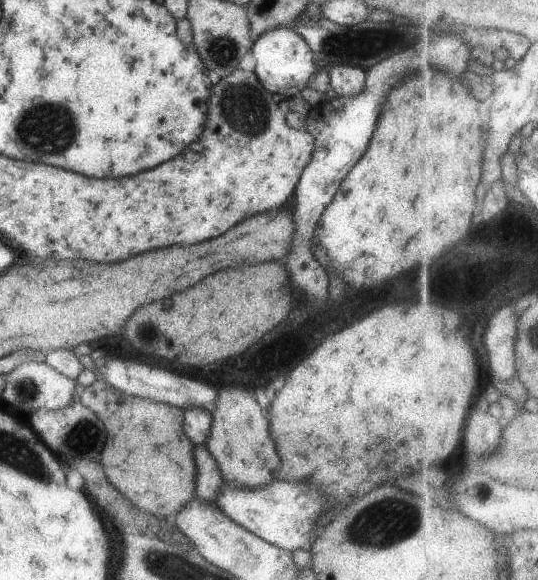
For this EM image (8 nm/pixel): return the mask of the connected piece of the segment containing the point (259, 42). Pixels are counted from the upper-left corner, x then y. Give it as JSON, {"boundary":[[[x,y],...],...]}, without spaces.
{"boundary":[[[278,26],[266,30],[253,41],[250,51],[252,51],[254,61],[256,61],[253,71],[256,77],[266,91],[279,99],[289,99],[299,93],[307,86],[308,80],[319,68],[318,63],[314,60],[314,52],[306,40],[292,27]]]}

